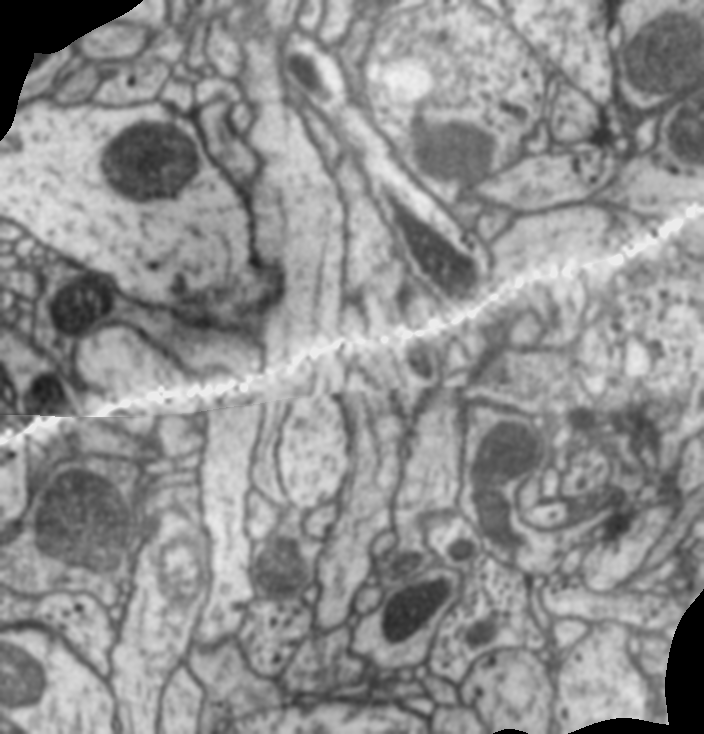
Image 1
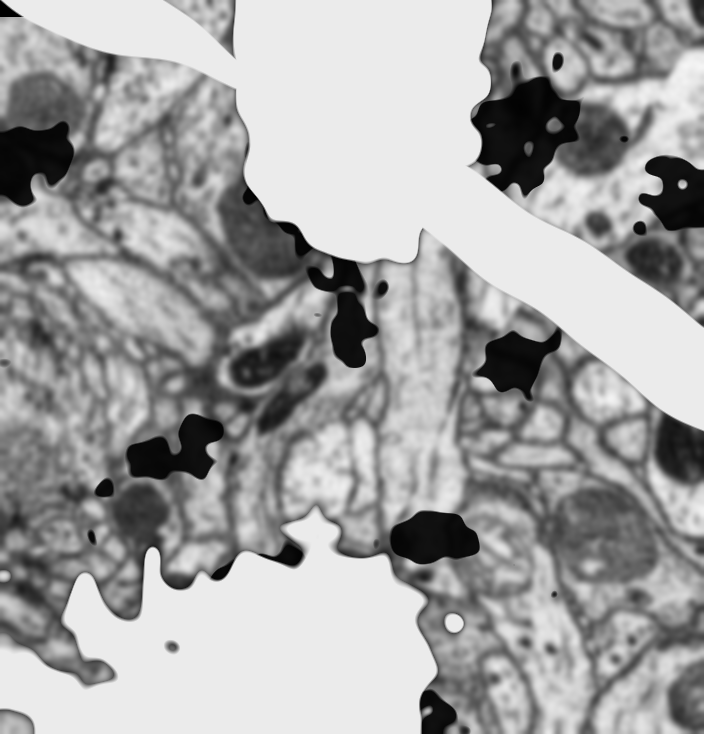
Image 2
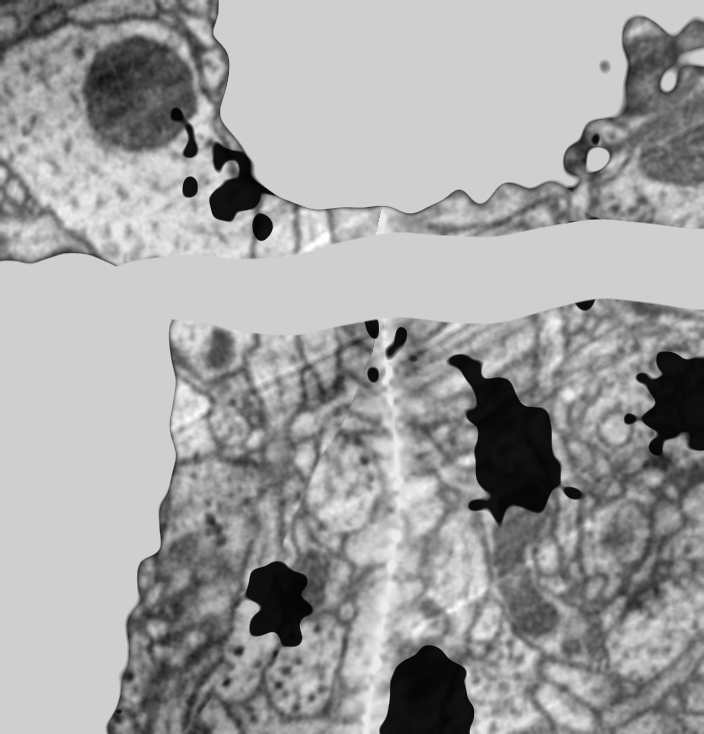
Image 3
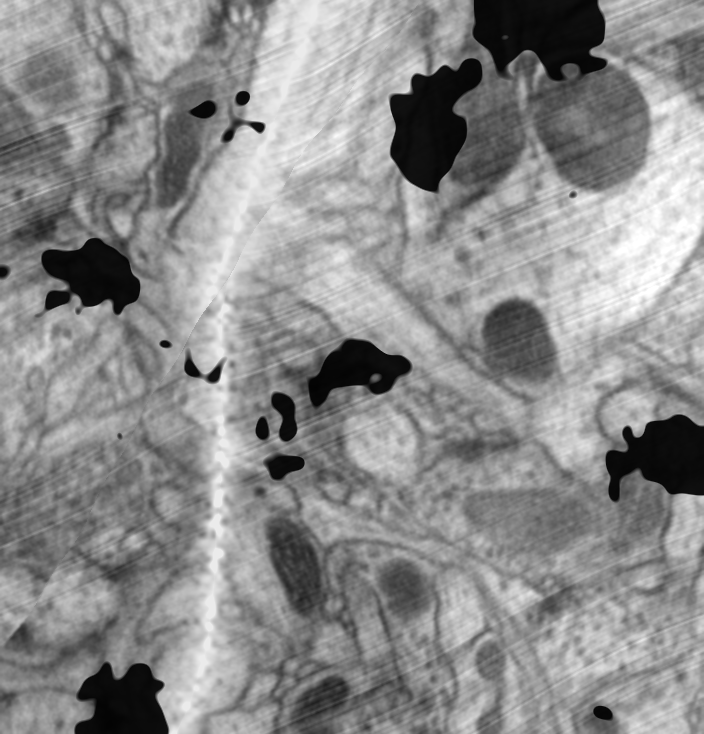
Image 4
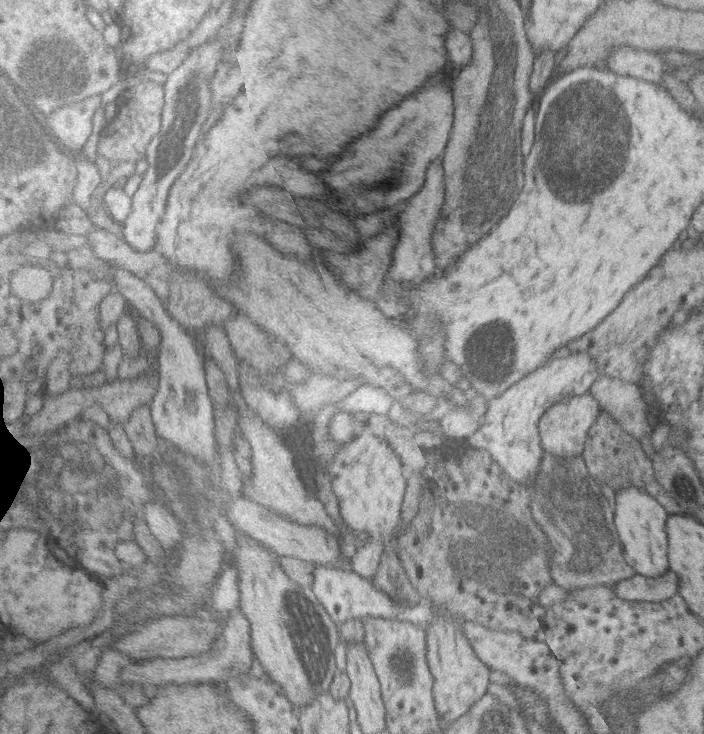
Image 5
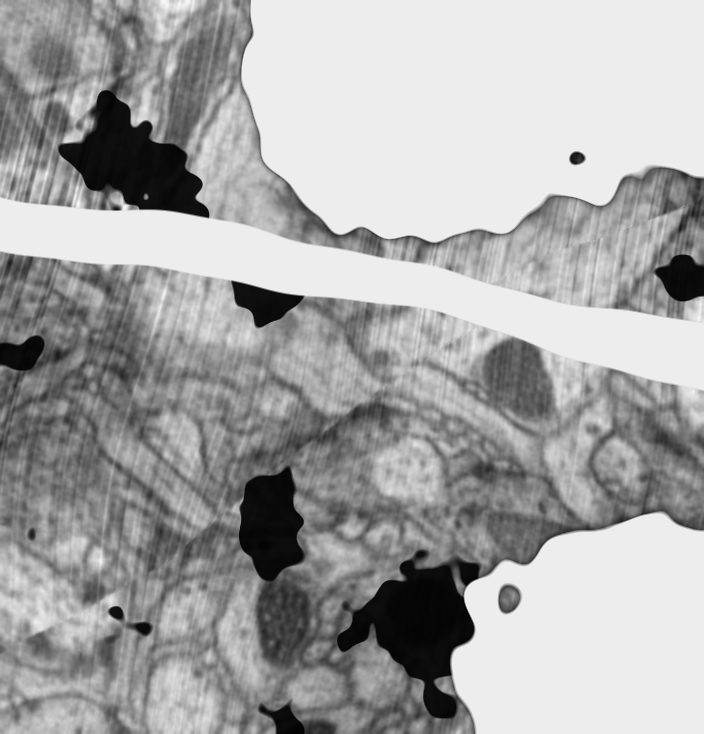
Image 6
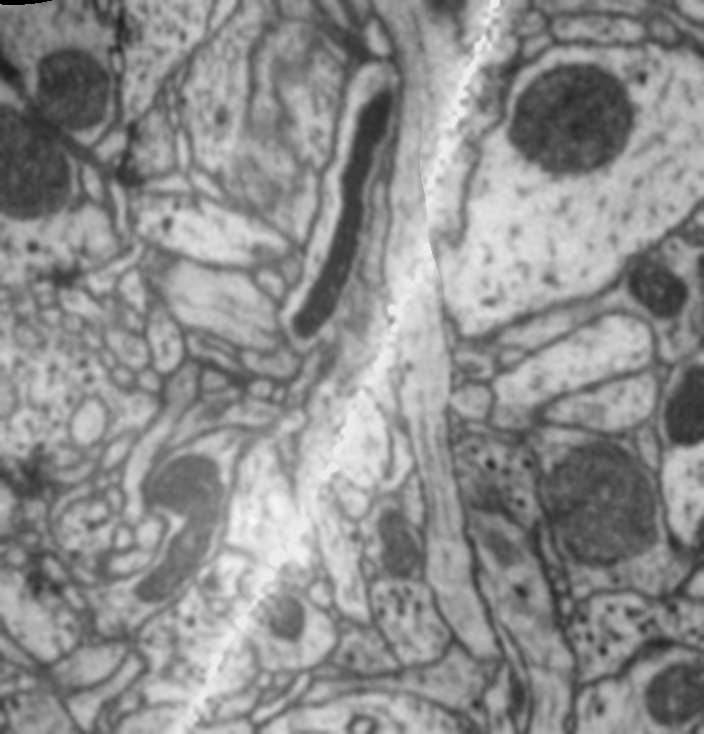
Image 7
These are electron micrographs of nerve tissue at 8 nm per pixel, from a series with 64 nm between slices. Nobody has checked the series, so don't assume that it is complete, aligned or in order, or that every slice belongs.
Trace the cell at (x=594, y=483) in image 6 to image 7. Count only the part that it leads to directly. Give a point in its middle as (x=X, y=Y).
(x=613, y=346)

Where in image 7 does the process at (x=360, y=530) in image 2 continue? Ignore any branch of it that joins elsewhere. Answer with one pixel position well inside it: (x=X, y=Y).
(x=414, y=509)

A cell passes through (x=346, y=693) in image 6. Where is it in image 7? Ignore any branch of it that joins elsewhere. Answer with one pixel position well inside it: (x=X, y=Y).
(x=295, y=634)

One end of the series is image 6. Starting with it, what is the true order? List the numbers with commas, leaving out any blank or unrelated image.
6, 4, 5, 3, 7, 1, 2

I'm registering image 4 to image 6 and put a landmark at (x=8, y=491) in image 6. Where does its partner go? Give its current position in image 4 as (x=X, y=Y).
(x=30, y=528)

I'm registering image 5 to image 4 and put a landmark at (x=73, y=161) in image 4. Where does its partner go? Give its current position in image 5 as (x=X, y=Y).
(x=77, y=152)

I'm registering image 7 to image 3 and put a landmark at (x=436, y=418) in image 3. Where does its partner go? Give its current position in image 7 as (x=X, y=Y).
(x=281, y=377)

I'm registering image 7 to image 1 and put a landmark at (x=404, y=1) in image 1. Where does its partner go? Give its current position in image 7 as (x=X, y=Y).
(x=294, y=9)

